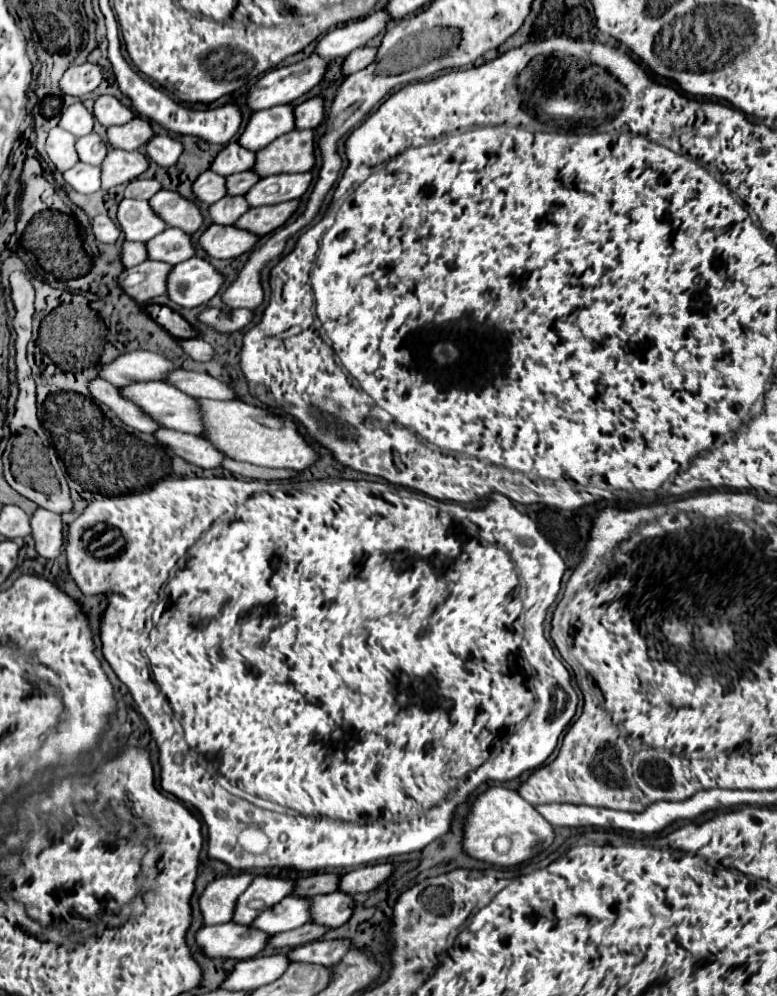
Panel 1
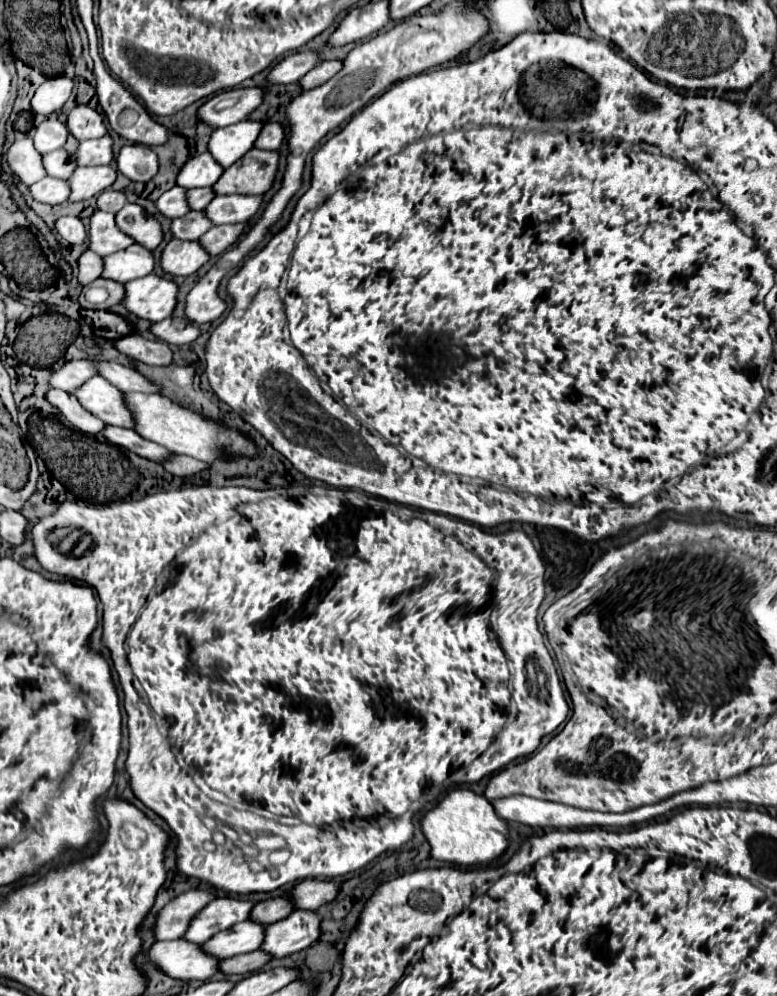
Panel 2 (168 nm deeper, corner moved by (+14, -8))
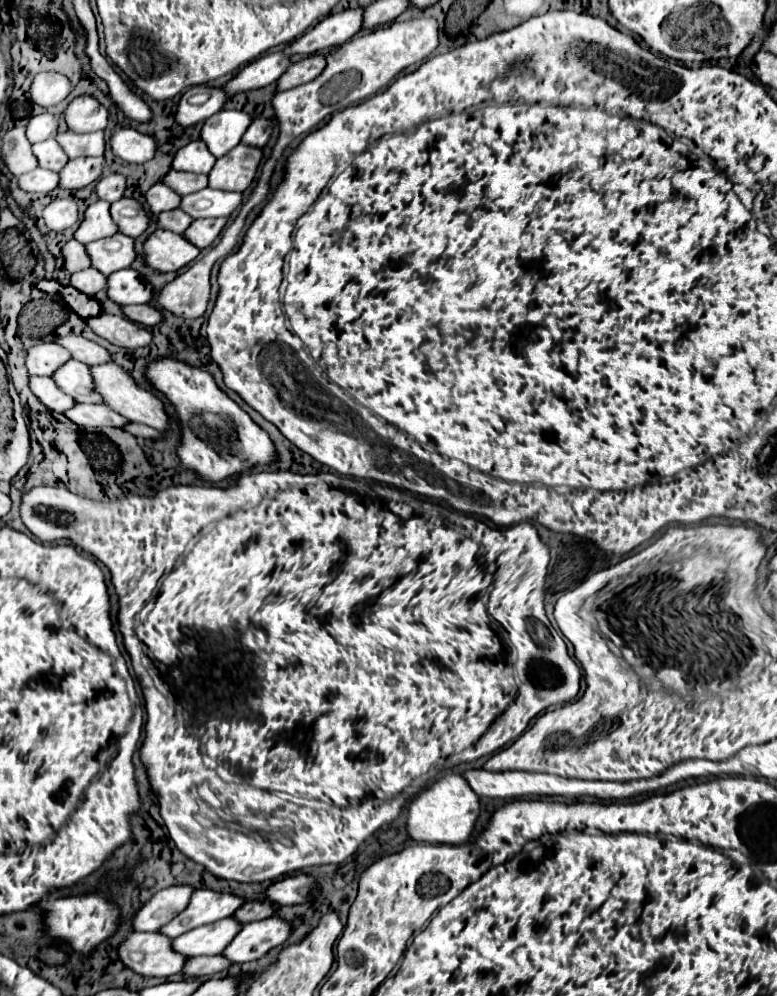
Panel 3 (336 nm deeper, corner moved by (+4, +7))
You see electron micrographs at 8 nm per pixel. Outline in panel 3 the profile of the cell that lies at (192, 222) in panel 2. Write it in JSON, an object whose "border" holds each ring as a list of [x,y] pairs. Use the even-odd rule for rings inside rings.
{"border":[[[180,208],[162,212],[162,214],[158,214],[158,218],[156,218],[156,224],[158,224],[160,228],[170,230],[170,232],[176,232],[176,234],[182,234],[182,232],[188,228],[190,222],[192,222],[192,218],[190,218],[186,212],[182,212]]]}

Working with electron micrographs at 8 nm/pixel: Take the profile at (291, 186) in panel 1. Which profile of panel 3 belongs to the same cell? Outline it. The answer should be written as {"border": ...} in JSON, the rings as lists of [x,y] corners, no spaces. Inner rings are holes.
{"border":[[[204,188],[200,192],[188,194],[180,200],[180,210],[188,212],[188,216],[196,218],[228,218],[242,204],[240,192],[222,192]]]}

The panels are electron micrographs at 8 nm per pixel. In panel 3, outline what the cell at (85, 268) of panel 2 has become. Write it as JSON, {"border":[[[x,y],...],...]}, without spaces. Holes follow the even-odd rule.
{"border":[[[68,240],[62,246],[62,256],[64,256],[64,270],[68,272],[78,272],[84,268],[90,268],[90,258],[84,250],[84,244],[76,240]]]}

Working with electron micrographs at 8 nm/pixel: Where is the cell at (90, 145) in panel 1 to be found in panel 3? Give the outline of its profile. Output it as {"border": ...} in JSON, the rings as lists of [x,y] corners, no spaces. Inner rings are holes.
{"border":[[[52,138],[34,144],[32,152],[34,152],[36,160],[38,160],[38,166],[46,168],[46,170],[52,170],[52,172],[60,172],[64,168],[64,164],[68,162],[68,156],[60,148],[60,144],[56,140],[52,140]]]}

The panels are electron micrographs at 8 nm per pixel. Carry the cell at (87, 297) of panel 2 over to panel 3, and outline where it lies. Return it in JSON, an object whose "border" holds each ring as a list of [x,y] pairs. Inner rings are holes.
{"border":[[[86,268],[86,270],[70,274],[70,286],[74,286],[86,296],[94,296],[96,292],[106,288],[106,276],[94,268]]]}

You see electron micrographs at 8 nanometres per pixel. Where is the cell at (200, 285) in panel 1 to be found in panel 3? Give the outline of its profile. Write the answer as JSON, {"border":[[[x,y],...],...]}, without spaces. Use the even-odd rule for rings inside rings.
{"border":[[[124,268],[106,278],[106,294],[112,302],[126,306],[126,304],[146,304],[148,300],[152,300],[154,290],[148,282],[140,278],[136,270]]]}

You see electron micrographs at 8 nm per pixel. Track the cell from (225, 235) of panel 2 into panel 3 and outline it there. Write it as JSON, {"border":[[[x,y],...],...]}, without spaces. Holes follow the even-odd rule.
{"border":[[[204,218],[204,220],[194,220],[188,226],[188,232],[182,232],[182,236],[190,242],[196,244],[196,248],[204,250],[208,246],[212,246],[212,242],[216,240],[216,236],[222,232],[226,224],[226,218]]]}

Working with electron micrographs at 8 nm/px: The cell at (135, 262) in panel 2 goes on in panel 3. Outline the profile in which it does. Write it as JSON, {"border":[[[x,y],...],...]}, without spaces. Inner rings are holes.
{"border":[[[124,234],[96,240],[92,244],[86,244],[86,248],[88,248],[88,256],[92,260],[92,268],[102,272],[104,276],[108,276],[116,270],[128,268],[136,258],[134,238],[124,236]]]}

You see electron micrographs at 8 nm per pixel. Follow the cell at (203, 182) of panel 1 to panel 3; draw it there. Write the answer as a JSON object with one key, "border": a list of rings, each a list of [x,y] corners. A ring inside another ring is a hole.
{"border":[[[154,184],[144,194],[144,198],[146,198],[150,214],[160,214],[164,210],[172,210],[172,208],[180,206],[180,196],[174,190],[170,190],[168,186],[164,186],[164,184]]]}

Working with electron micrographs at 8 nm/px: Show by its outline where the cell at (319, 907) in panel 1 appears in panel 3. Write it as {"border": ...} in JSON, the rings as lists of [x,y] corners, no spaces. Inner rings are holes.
{"border":[[[266,918],[258,922],[244,924],[244,928],[236,934],[236,940],[224,948],[222,956],[232,964],[242,964],[250,960],[258,960],[268,954],[270,948],[280,946],[290,936],[290,924],[280,918]]]}

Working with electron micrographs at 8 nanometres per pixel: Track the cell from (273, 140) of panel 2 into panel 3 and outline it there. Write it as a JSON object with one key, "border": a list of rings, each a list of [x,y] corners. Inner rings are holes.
{"border":[[[266,118],[252,120],[252,124],[244,132],[244,140],[240,140],[240,144],[248,144],[248,146],[256,146],[256,148],[266,146],[266,142],[272,134],[272,126],[274,126],[274,122],[266,120]]]}

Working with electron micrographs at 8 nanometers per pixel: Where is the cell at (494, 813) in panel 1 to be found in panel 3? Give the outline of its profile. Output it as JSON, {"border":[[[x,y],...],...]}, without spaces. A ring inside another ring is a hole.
{"border":[[[446,774],[410,800],[406,814],[406,834],[410,840],[422,844],[464,844],[474,836],[478,812],[478,796],[472,792],[464,776]]]}

